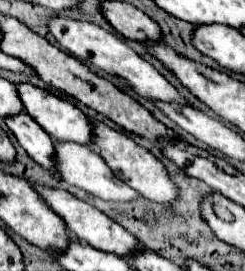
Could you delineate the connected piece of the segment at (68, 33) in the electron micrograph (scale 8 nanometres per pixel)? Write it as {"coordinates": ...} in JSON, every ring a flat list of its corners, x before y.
{"coordinates":[[55,17,49,21,49,31,57,39,57,43,63,49,67,49,73,57,77,57,79,61,89,63,105,73,119,77,139,97,143,97,147,101,175,101,177,105,179,103,189,105,189,101,185,101,185,97,151,63,147,63,143,57,139,57,125,41,121,41,113,33,101,29,99,25,87,23,87,21,73,21,73,19,65,19,65,17]]}

